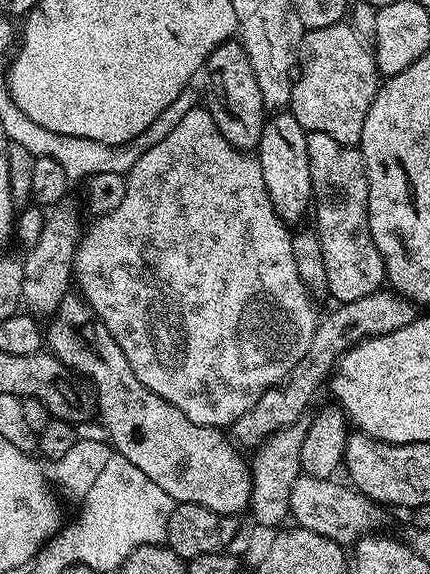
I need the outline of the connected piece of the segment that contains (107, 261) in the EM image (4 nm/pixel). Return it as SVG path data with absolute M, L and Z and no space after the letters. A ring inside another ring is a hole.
M196 107L191 109L181 123L169 132L169 135L162 139L161 143L157 143L155 147L150 147L141 155L141 159L133 164L125 176L125 199L121 199L121 203L111 213L104 213L94 218L95 222L91 226L86 226L85 232L82 234L78 247L75 248L75 263L73 266L73 281L77 286L78 292L84 301L91 306L91 310L95 312L101 324L109 331L109 335L113 335L113 339L121 347L121 351L125 351L125 359L129 359L129 367L133 367L133 375L137 375L137 379L149 391L153 391L161 399L165 399L169 403L173 403L173 407L177 407L177 411L181 411L181 415L185 415L185 419L193 419L195 425L209 425L212 427L229 427L237 419L241 419L241 415L245 415L249 411L249 407L253 407L253 403L257 403L257 399L261 399L261 395L269 387L278 385L284 381L289 375L289 371L293 371L293 367L297 367L297 363L301 359L301 355L305 355L305 351L309 351L309 343L313 343L313 335L315 328L318 327L321 320L320 314L315 314L316 302L313 300L313 294L307 290L305 283L301 279L301 275L297 275L297 263L293 260L293 243L291 242L292 230L289 228L288 222L282 221L277 215L277 211L273 207L273 203L269 199L269 191L265 187L265 175L261 175L261 167L258 160L250 152L233 147L233 143L229 143L229 139L225 139L225 135L221 135L221 131L217 131L217 123L213 123L213 115L209 115L206 107Z

